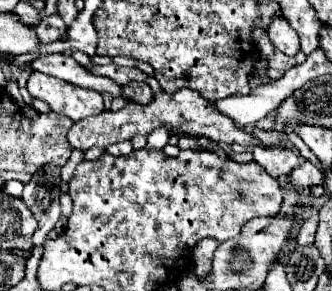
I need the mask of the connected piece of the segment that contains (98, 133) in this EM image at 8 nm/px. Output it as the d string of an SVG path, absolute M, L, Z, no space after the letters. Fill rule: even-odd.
M181 88L175 94L167 94L167 92L155 94L155 98L149 106L127 102L125 108L121 108L117 112L107 110L97 116L89 116L89 118L75 122L71 128L71 148L79 148L79 150L89 150L91 146L103 148L103 146L109 146L109 142L131 140L135 134L147 136L151 130L155 130L159 126L181 130L183 134L207 136L207 138L213 138L215 142L223 142L223 144L233 144L233 142L237 142L241 146L259 144L251 134L245 134L243 128L235 126L235 122L229 122L229 118L225 118L223 114L217 114L217 110L213 110L213 106L209 106L209 102L205 98L201 98L197 92L193 92L189 88Z

